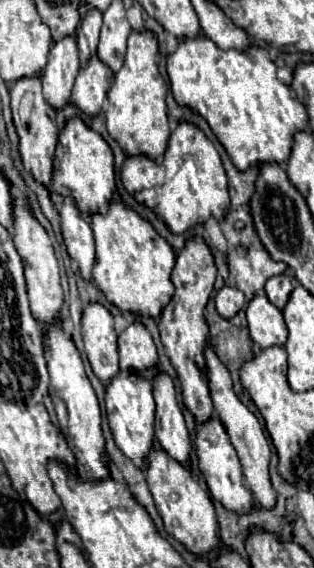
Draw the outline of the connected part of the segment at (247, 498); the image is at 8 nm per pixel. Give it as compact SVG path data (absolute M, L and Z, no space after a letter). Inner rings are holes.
M212 415L208 421L196 425L196 457L198 457L198 469L204 475L208 489L216 501L220 501L226 509L236 511L236 513L246 513L254 505L252 493L244 487L244 473L240 459L236 455L236 449L232 447L228 433L224 433L224 425L220 425L220 419Z

